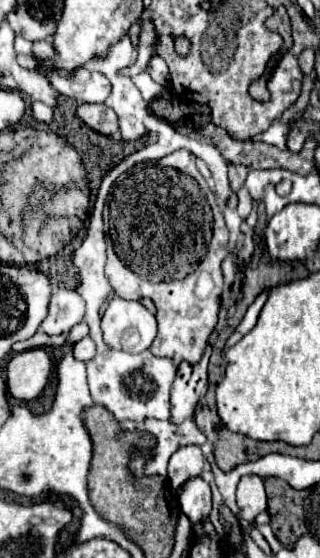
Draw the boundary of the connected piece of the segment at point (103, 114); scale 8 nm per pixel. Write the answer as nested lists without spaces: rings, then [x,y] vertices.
[[[81,104],[77,108],[77,116],[95,132],[105,134],[105,136],[113,136],[119,134],[119,124],[117,124],[117,116],[111,108],[107,108],[105,104]]]

